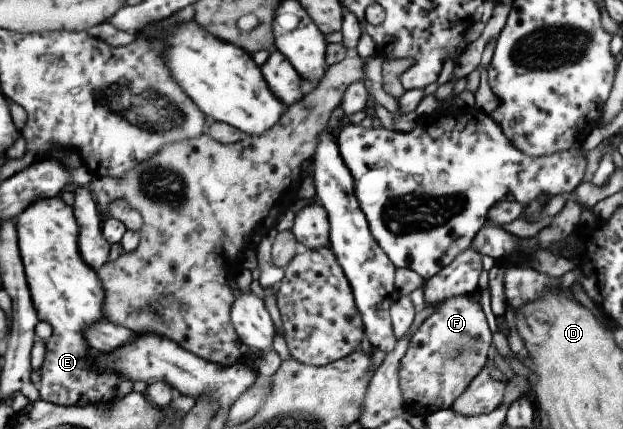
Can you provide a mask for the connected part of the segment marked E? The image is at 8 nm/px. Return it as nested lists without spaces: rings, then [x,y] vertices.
[[[61,195],[47,199],[38,199],[27,206],[16,219],[18,248],[24,265],[24,274],[29,286],[31,299],[40,321],[47,321],[53,328],[53,334],[46,340],[45,359],[39,367],[41,372],[41,400],[57,405],[75,405],[85,403],[107,403],[118,396],[121,377],[115,371],[99,371],[93,359],[94,352],[83,335],[87,326],[105,318],[102,310],[104,289],[97,275],[81,259],[78,246],[79,228],[74,209],[67,205]]]

